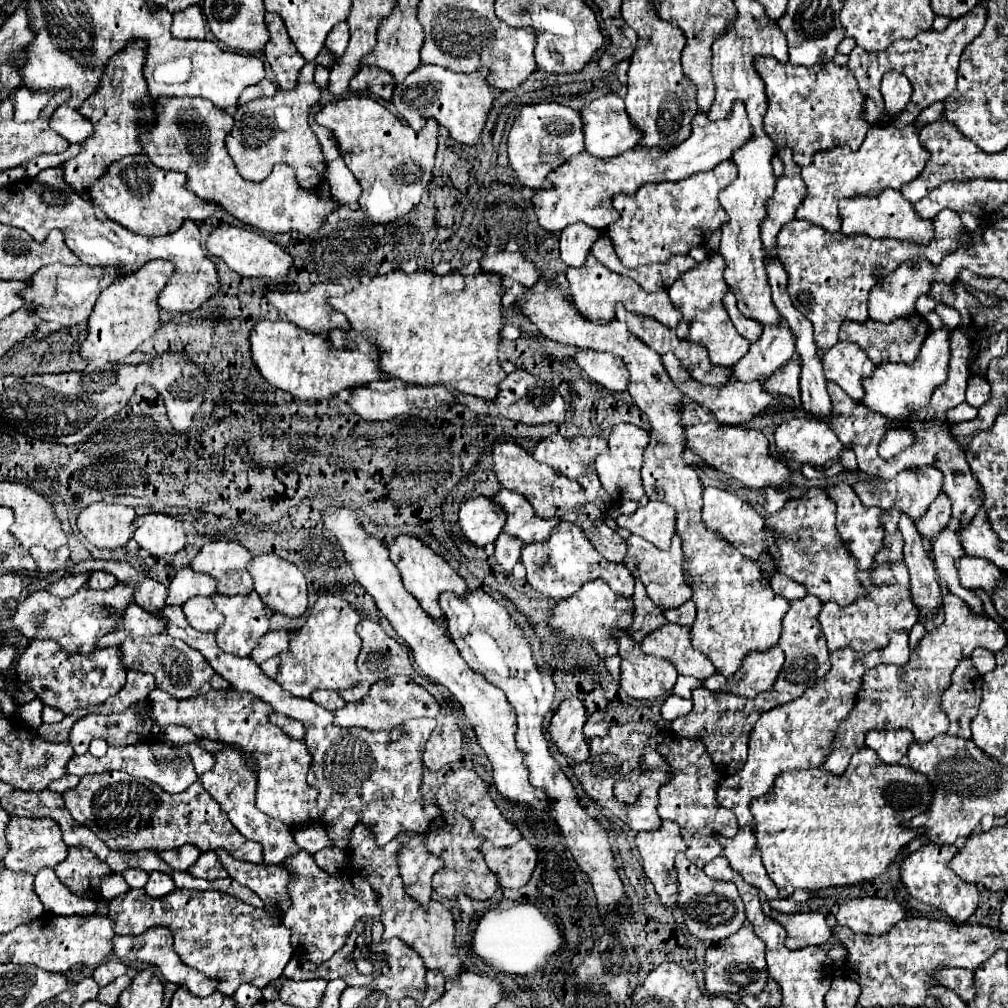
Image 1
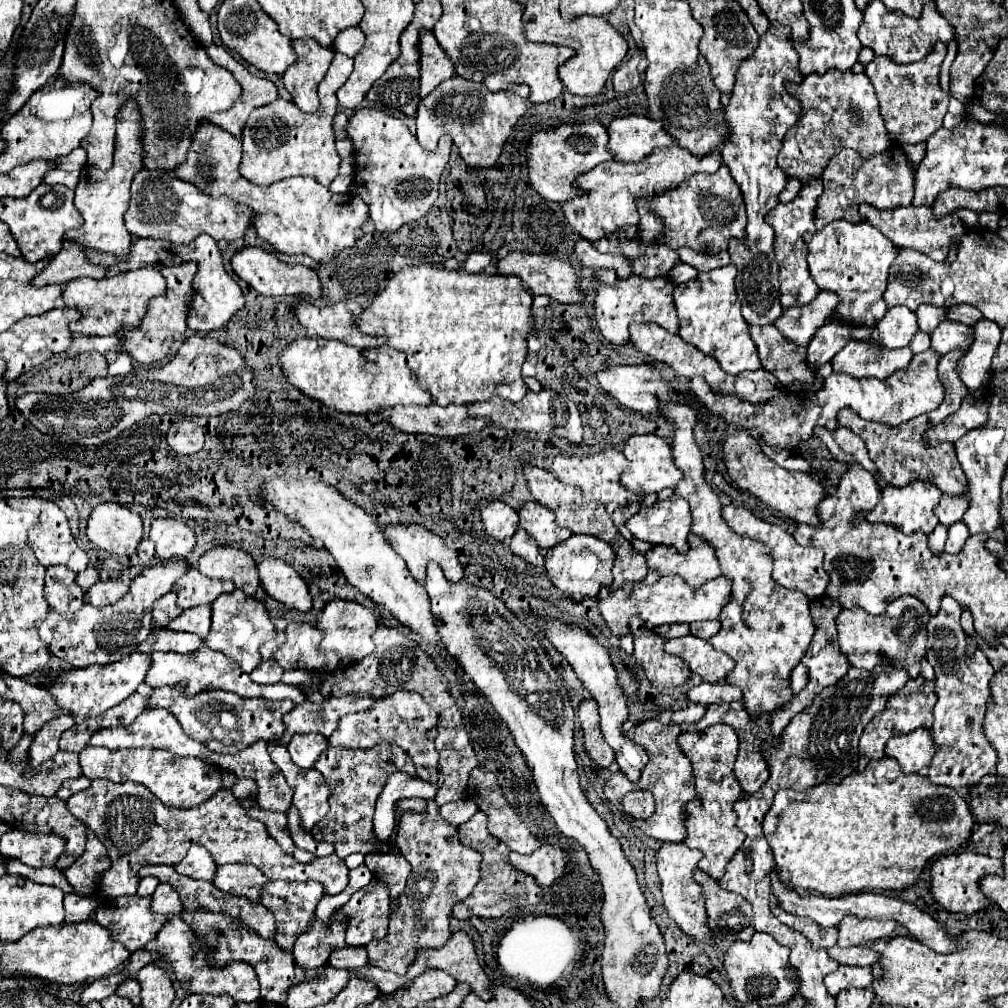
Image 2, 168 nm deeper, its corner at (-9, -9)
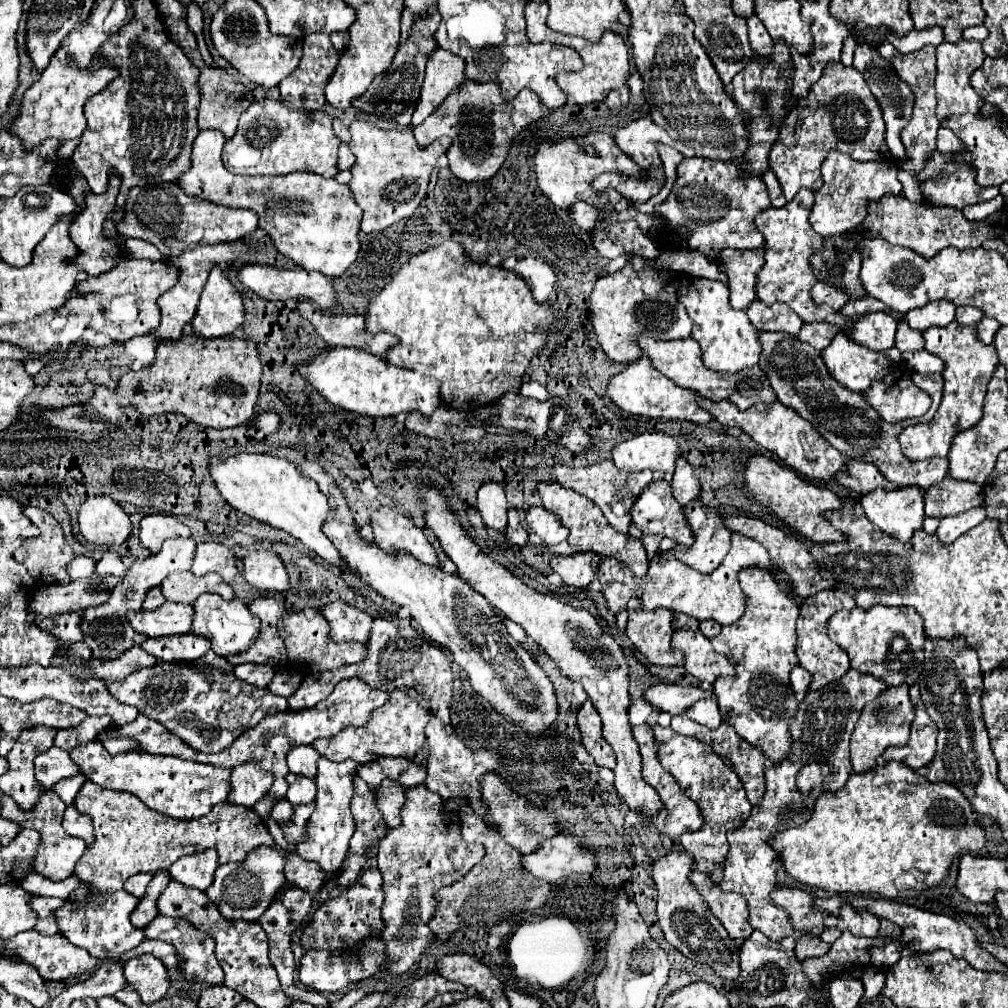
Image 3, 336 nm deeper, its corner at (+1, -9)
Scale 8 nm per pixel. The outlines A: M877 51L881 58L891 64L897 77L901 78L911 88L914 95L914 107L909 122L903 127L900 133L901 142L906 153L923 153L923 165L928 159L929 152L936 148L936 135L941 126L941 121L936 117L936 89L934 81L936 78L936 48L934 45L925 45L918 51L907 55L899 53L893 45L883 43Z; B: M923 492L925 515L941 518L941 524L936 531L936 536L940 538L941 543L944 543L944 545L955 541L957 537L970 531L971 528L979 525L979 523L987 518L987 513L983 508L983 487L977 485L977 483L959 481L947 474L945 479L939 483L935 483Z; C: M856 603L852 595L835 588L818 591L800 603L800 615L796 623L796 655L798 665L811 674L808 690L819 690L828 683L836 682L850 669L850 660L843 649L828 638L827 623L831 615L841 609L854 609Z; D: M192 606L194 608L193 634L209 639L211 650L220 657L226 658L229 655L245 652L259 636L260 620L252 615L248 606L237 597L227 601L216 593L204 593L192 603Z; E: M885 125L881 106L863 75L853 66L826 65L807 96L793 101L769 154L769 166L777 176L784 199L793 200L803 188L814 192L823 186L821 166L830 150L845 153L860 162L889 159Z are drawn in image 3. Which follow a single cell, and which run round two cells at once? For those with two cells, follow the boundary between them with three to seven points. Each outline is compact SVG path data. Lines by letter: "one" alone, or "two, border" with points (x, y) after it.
A: one
B: two, border (982, 507), (969, 508), (959, 514), (943, 516), (941, 518)
C: one
D: one
E: one

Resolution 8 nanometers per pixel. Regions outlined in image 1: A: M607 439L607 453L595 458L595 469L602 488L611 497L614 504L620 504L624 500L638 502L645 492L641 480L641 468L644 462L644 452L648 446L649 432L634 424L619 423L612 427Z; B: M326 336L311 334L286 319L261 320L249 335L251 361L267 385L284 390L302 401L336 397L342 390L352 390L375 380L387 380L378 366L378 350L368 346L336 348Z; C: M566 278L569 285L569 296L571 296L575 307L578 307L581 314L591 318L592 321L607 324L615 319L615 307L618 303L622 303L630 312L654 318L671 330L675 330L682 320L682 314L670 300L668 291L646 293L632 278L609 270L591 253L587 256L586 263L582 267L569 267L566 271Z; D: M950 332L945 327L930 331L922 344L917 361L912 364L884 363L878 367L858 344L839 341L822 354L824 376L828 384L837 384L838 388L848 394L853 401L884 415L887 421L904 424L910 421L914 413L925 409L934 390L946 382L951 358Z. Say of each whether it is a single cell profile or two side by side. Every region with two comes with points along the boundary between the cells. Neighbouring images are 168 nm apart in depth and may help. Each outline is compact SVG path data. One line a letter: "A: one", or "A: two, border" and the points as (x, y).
A: one
B: one
C: one
D: two, border (876, 366), (874, 371), (862, 380), (864, 396), (861, 402)

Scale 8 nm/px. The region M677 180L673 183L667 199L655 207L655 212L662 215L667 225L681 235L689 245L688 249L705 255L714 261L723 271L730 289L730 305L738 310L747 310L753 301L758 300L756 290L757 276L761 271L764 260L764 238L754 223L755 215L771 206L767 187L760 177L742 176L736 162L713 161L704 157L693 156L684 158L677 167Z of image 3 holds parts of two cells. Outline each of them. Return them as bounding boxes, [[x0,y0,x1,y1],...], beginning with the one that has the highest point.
[[654,156,771,261],[713,247,765,310]]

